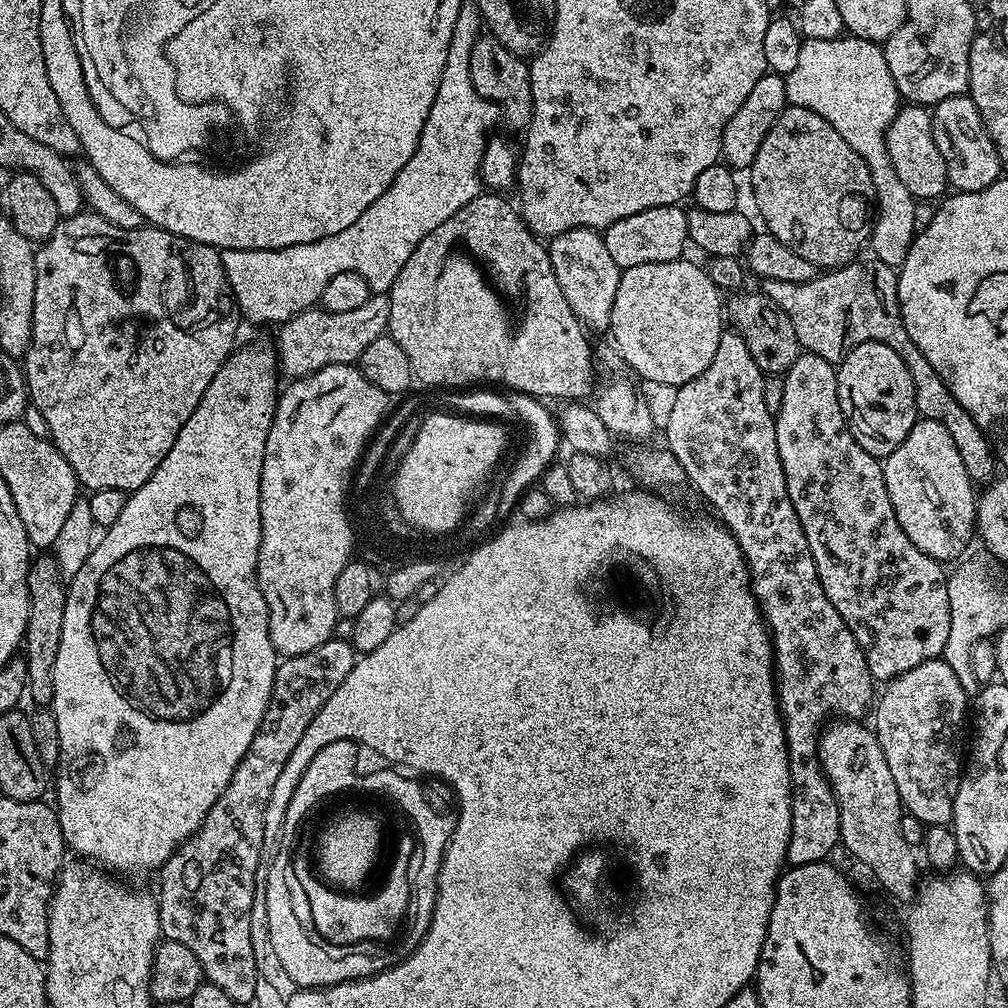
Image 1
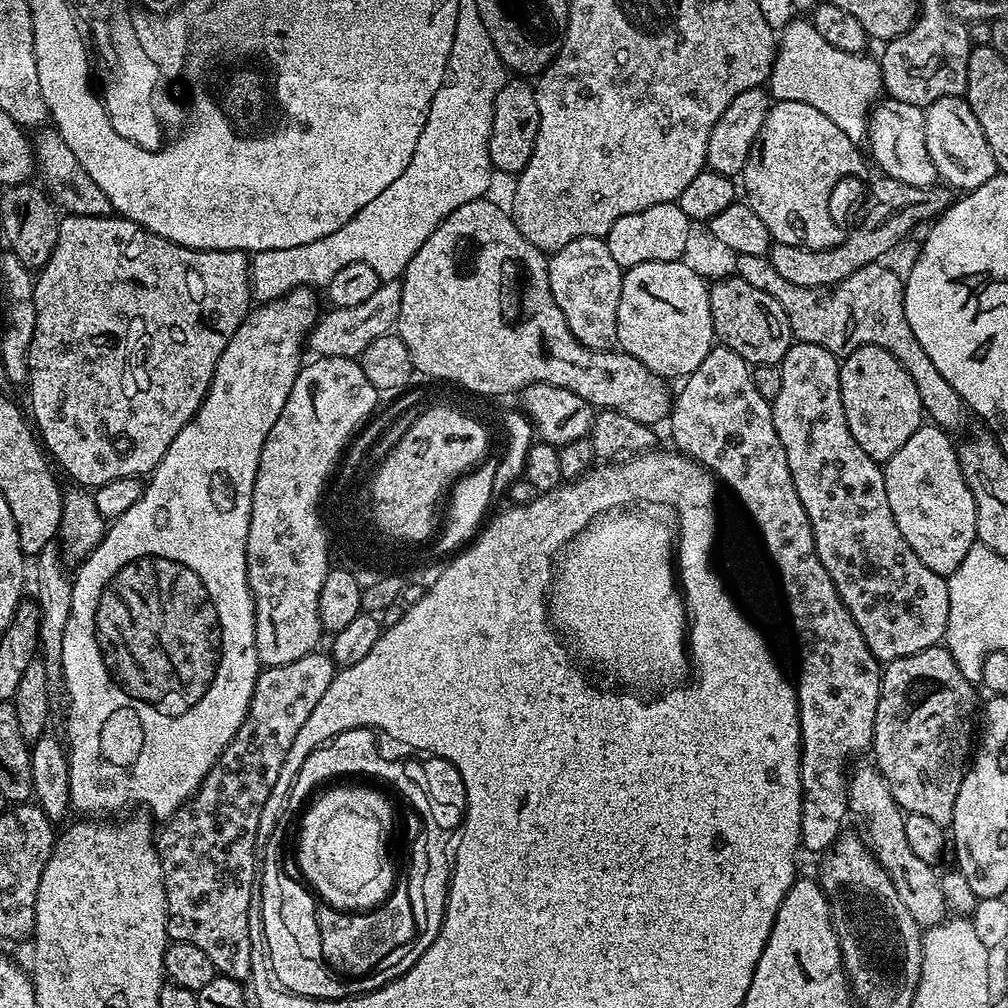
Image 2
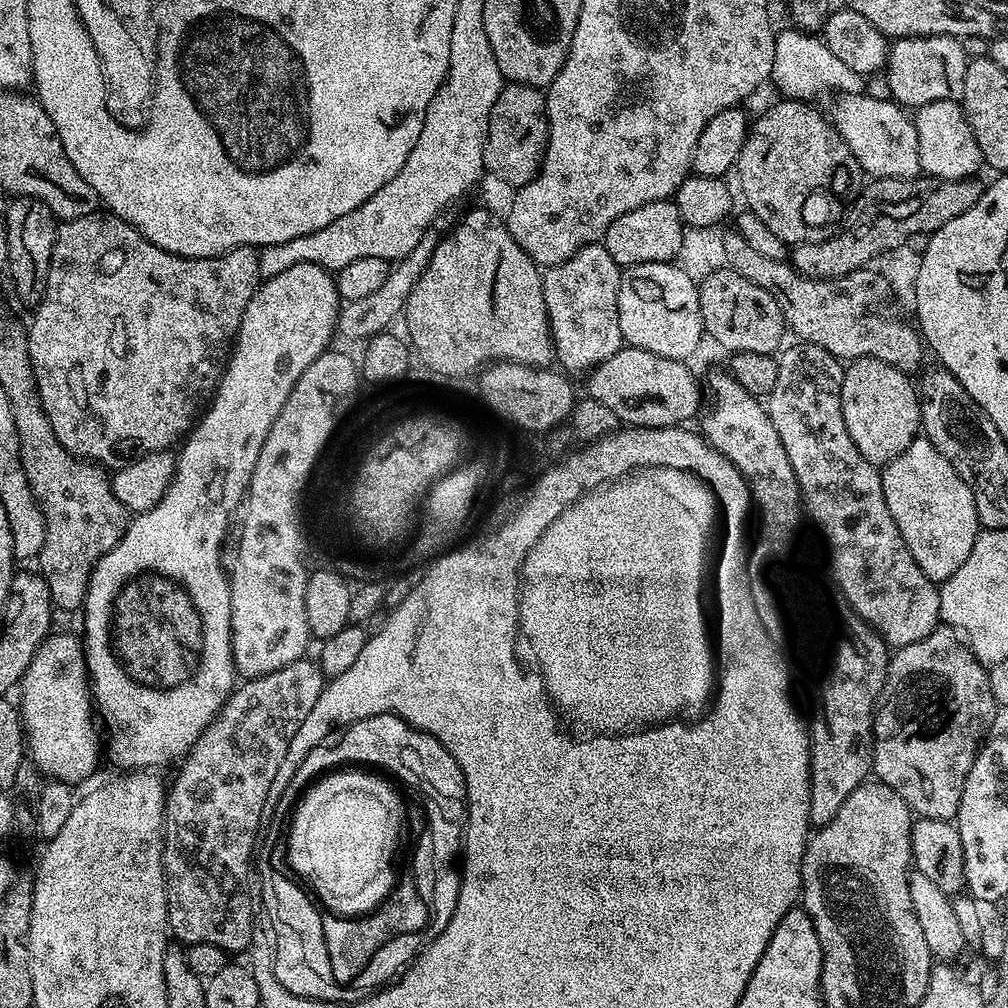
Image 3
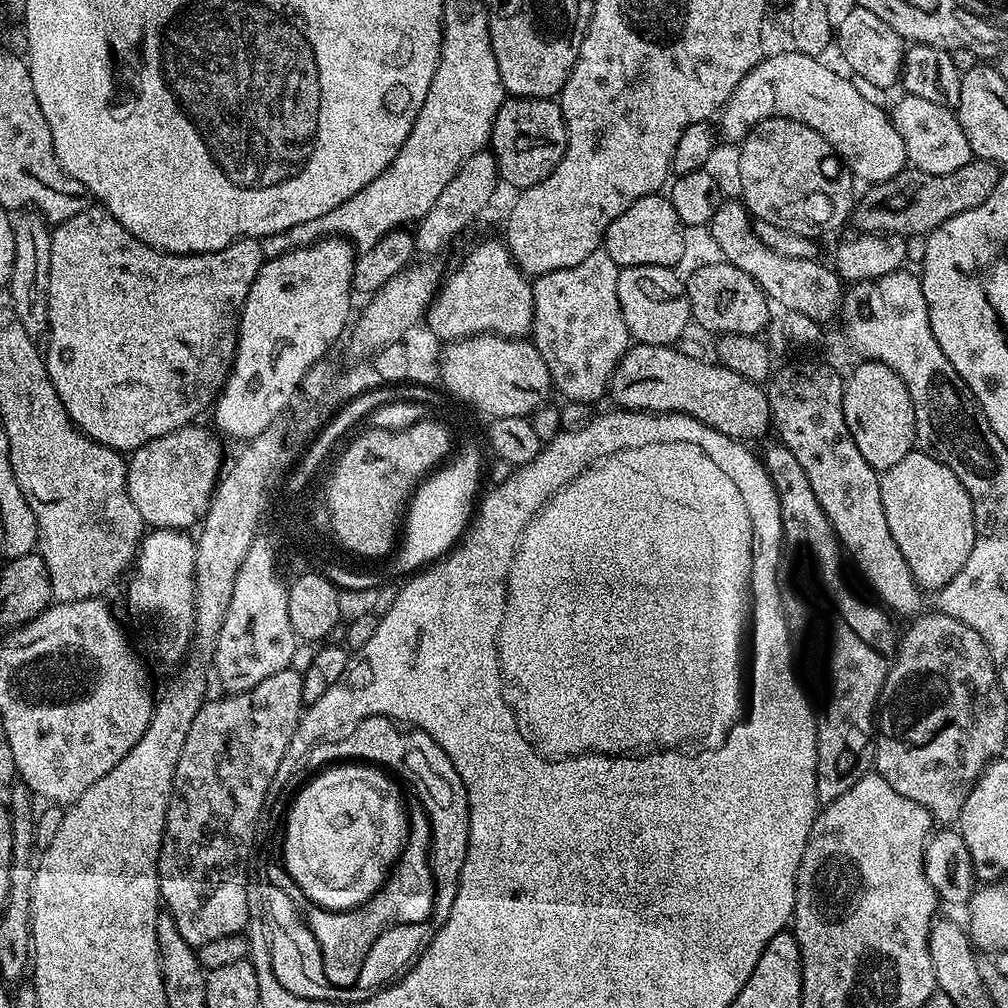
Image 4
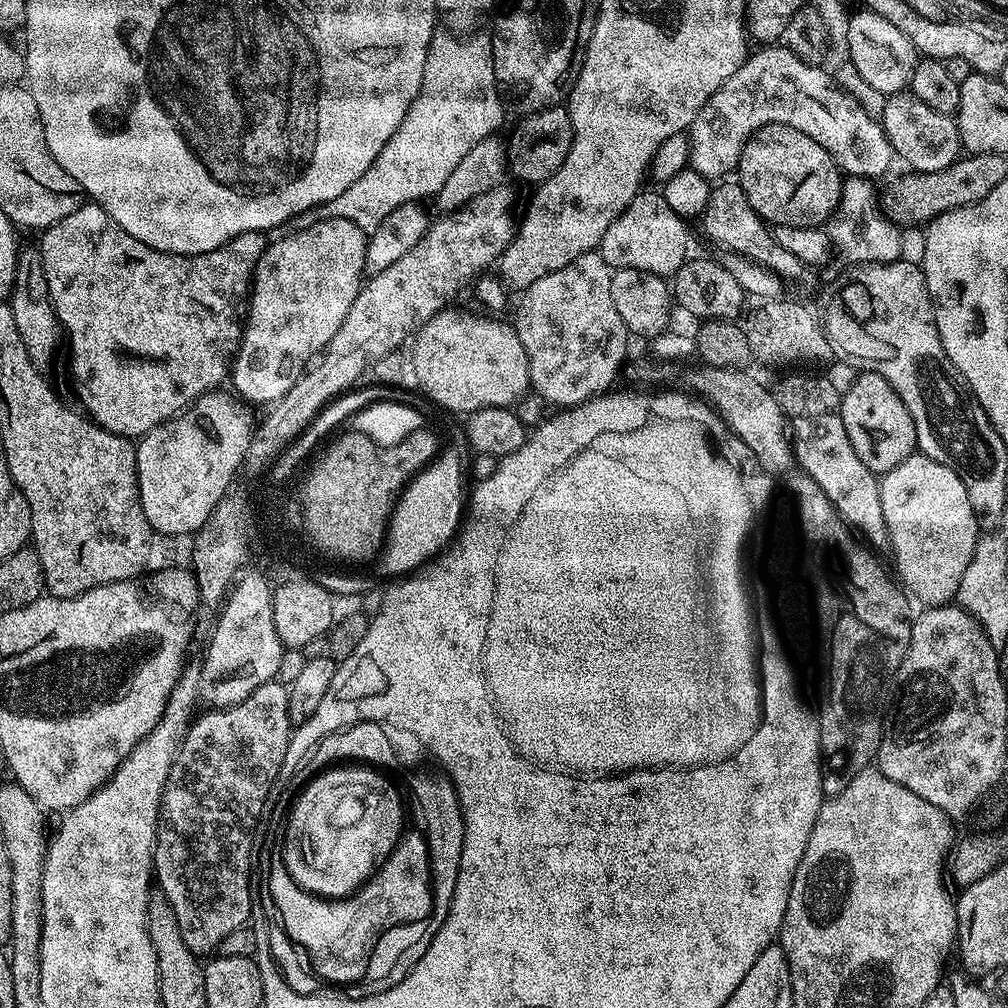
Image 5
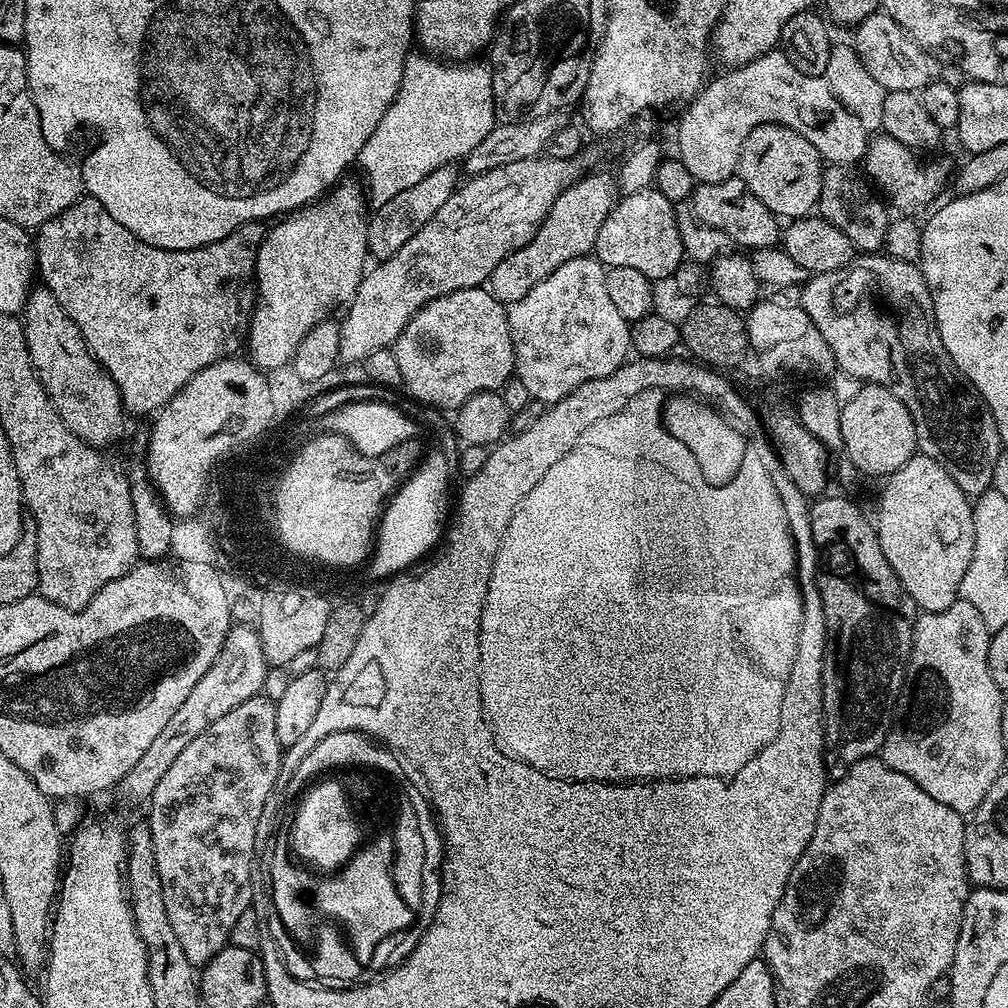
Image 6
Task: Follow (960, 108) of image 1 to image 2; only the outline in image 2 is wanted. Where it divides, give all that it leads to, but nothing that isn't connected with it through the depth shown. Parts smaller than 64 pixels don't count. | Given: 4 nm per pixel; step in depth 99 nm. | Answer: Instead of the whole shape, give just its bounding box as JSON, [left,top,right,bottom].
[924,96,997,190]

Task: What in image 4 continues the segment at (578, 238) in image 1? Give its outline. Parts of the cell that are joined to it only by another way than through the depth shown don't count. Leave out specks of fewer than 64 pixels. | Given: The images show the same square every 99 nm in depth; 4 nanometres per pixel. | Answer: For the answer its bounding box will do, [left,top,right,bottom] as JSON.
[530,250,630,406]

